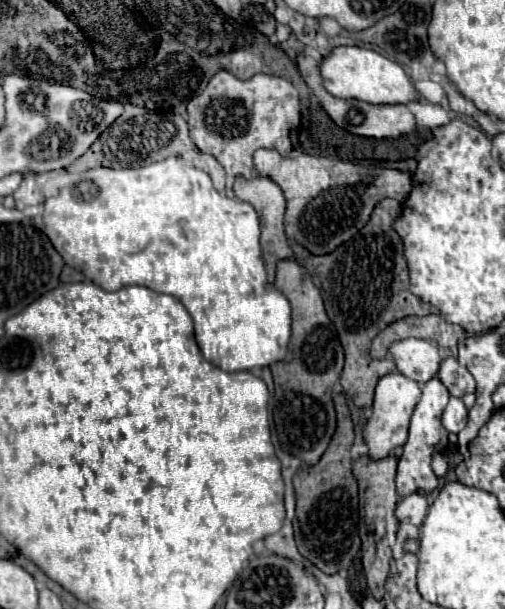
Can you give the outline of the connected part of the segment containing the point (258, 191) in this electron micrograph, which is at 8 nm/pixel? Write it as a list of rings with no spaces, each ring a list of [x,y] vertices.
[[[235,177],[235,183],[233,183],[233,191],[235,195],[241,199],[241,201],[247,201],[255,207],[259,219],[261,219],[261,249],[263,249],[263,259],[265,259],[265,265],[267,265],[267,273],[269,273],[269,279],[275,277],[275,265],[279,259],[291,259],[293,257],[293,251],[289,247],[289,241],[287,241],[287,235],[283,231],[283,215],[285,215],[285,197],[283,197],[283,191],[281,187],[271,179],[271,177],[255,177],[255,179],[245,179],[245,177]]]

